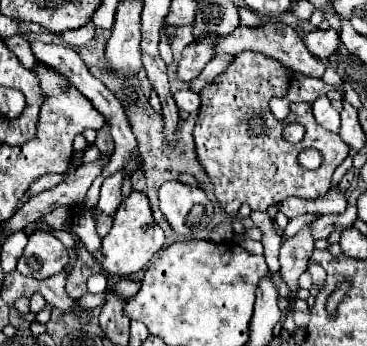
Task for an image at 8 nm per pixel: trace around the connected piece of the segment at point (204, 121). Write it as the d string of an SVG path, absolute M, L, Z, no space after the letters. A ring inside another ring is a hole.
M243 51L235 55L219 79L213 79L213 83L201 91L201 109L193 131L195 153L215 187L217 201L231 217L237 215L243 203L255 211L267 211L273 203L281 203L291 195L301 199L323 197L329 191L335 167L347 155L345 143L339 135L319 127L311 105L291 103L291 115L285 121L277 121L273 117L269 99L285 97L293 75L291 67L283 67L277 59L267 59L255 51ZM289 123L305 125L303 141L289 143L283 137L283 129ZM307 147L315 147L323 153L321 169L303 171L303 167L297 165L299 151Z

